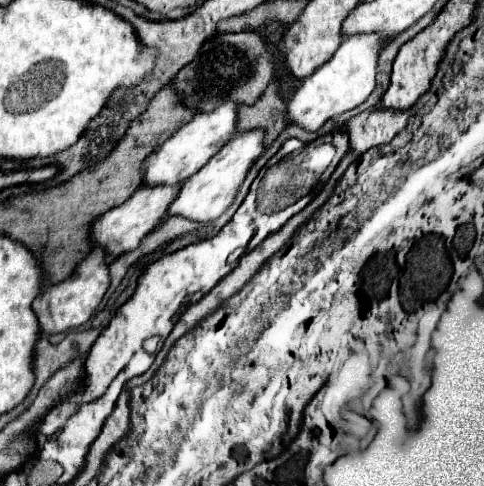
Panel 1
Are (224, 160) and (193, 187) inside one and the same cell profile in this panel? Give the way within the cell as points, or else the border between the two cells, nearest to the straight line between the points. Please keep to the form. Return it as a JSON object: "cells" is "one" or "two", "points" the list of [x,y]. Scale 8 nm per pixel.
{"cells":"one","points":[[210,173]]}

